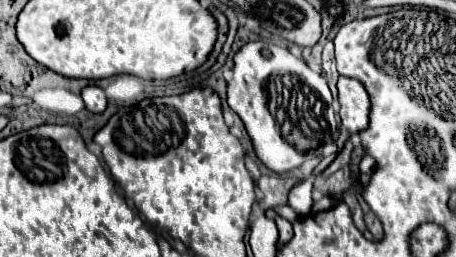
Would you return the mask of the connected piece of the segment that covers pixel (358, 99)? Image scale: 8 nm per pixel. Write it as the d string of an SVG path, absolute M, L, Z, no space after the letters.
M340 76L338 78L338 100L340 100L340 118L342 128L350 134L360 132L368 128L368 112L370 112L370 100L366 88L354 80Z

